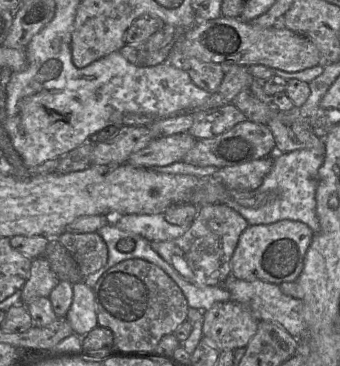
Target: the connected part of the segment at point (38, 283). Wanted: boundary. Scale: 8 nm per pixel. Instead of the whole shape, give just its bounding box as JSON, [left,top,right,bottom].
[21,256,60,306]

